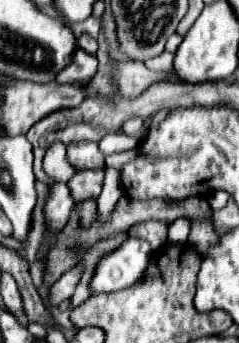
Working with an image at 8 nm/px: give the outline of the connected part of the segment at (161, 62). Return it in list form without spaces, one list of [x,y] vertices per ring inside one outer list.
[[[164,51],[162,55],[146,61],[146,67],[152,71],[172,71],[172,61],[174,61],[174,53]]]

